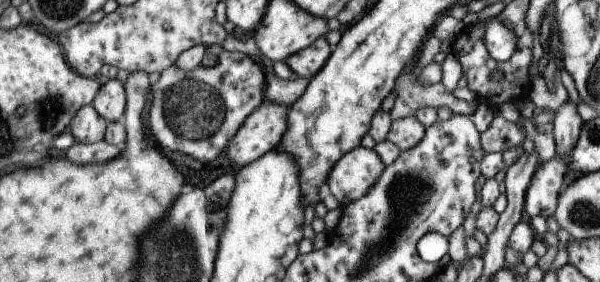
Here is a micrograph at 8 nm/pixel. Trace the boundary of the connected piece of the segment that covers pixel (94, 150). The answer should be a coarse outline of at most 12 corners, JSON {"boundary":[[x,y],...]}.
{"boundary":[[73,143],[67,157],[77,165],[117,159],[119,146],[107,143]]}

